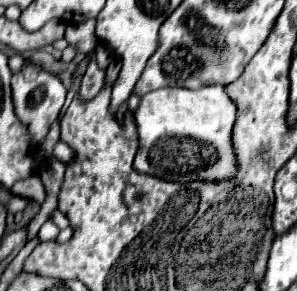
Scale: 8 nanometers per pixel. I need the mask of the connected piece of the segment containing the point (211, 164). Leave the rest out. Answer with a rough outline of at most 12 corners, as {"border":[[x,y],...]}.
{"border":[[224,86],[158,88],[134,112],[138,172],[226,182]]}

